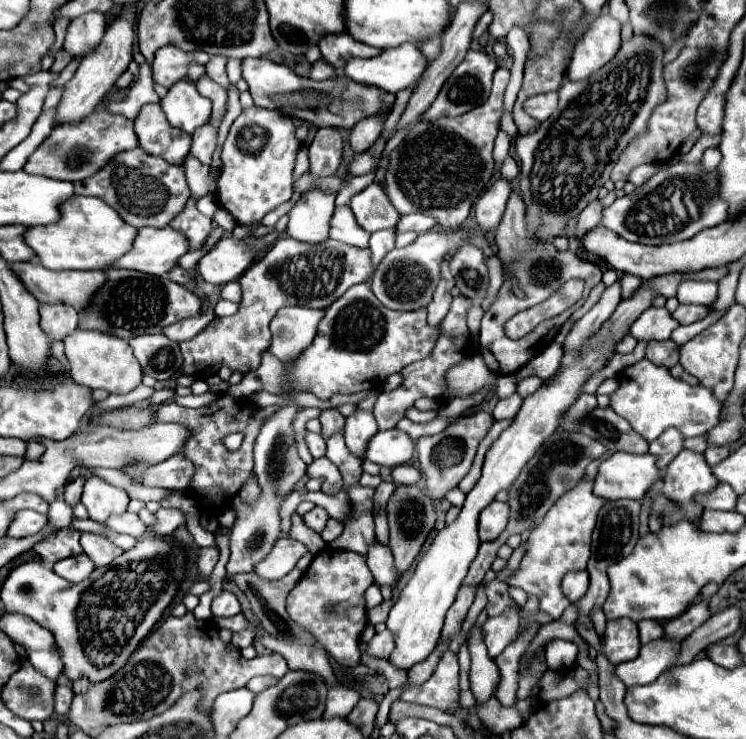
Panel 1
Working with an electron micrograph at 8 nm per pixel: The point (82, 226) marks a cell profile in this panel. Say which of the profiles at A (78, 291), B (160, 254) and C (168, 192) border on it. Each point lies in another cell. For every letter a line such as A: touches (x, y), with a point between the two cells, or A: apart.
A: touches (67, 269)
B: touches (128, 249)
C: touches (110, 206)

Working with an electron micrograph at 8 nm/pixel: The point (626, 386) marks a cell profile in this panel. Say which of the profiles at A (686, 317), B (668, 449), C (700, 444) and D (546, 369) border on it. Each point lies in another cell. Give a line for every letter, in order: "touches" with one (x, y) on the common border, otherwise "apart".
A: apart
B: touches (669, 428)
C: touches (696, 436)
D: apart

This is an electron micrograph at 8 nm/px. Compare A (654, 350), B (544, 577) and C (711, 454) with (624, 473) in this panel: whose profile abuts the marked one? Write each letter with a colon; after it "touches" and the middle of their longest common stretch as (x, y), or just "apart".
A: apart
B: touches (595, 494)
C: apart

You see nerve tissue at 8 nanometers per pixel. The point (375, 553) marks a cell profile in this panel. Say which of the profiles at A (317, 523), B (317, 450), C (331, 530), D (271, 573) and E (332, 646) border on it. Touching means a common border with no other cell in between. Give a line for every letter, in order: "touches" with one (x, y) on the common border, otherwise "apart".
A: apart
B: apart
C: apart
D: apart
E: touches (369, 570)

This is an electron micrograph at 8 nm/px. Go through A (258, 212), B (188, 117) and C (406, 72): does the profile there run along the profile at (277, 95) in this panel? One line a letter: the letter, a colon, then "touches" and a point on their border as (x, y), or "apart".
A: touches (272, 110)
B: apart
C: touches (366, 85)

